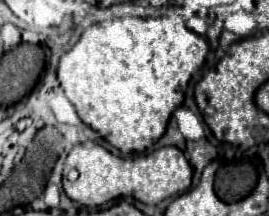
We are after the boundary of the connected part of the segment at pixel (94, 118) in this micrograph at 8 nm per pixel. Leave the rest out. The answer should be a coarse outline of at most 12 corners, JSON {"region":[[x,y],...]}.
{"region":[[179,17],[91,25],[65,97],[125,155],[165,133],[207,41]]}

